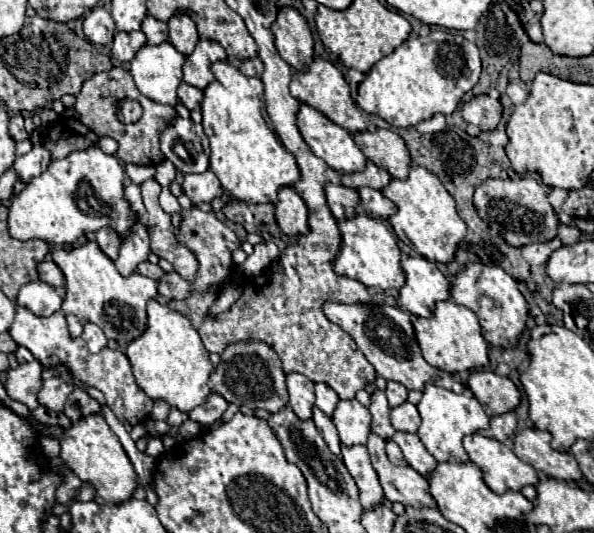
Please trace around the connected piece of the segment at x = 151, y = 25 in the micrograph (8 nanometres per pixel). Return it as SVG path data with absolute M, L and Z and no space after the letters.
M145 16L141 30L145 32L147 42L151 42L151 44L159 44L159 42L167 40L167 24L161 20L155 20L153 16Z

